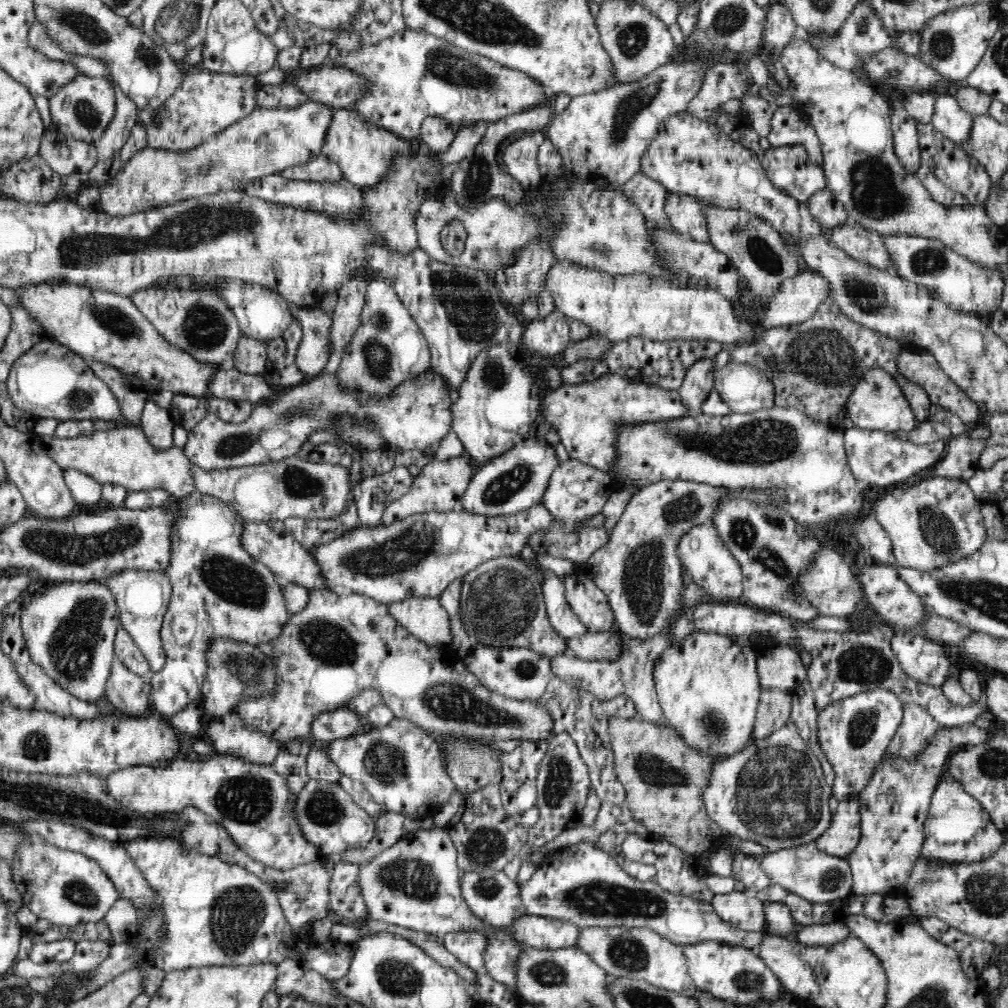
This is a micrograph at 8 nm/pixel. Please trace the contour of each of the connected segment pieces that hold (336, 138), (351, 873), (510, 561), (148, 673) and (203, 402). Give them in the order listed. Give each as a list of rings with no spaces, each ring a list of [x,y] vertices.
[[[335,109],[321,156],[334,162],[340,168],[344,178],[352,184],[361,188],[376,188],[396,168],[400,154],[410,153],[419,146],[419,142],[410,142],[391,132],[370,126],[363,121],[360,115],[354,114],[351,109]]]
[[[341,858],[332,870],[328,891],[329,909],[343,919],[357,919],[360,922],[370,915],[363,890],[359,886],[359,875],[366,863],[344,861]]]
[[[521,556],[484,561],[462,578],[460,612],[467,633],[484,647],[518,646],[551,659],[566,652],[566,641],[548,621],[543,584]]]
[[[122,626],[118,627],[115,634],[114,654],[126,665],[126,668],[150,680],[153,672],[149,669],[149,662],[134,643],[130,633]]]
[[[176,394],[169,412],[175,424],[189,432],[207,415],[207,398]]]

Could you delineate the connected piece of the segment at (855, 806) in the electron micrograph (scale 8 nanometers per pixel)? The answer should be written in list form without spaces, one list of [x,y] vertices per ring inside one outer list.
[[[856,797],[844,798],[833,811],[834,818],[828,830],[815,844],[820,852],[846,858],[855,851],[861,840],[862,800]]]

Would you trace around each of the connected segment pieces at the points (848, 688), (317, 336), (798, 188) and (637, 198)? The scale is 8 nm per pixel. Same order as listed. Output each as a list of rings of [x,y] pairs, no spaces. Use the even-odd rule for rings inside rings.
[[[743,601],[735,602],[705,602],[699,604],[692,614],[695,630],[702,632],[714,631],[721,635],[727,635],[739,645],[751,645],[758,635],[771,638],[784,646],[794,647],[797,650],[807,652],[812,660],[807,668],[807,676],[801,684],[797,684],[790,690],[792,708],[790,719],[794,720],[800,736],[806,746],[814,753],[820,762],[823,775],[828,787],[833,785],[835,774],[832,765],[825,758],[817,735],[817,714],[827,704],[845,699],[864,690],[889,690],[894,693],[900,702],[917,704],[928,711],[930,716],[943,728],[954,728],[966,723],[974,723],[978,716],[989,716],[982,702],[970,702],[968,706],[954,704],[942,688],[933,687],[930,684],[918,682],[910,678],[902,670],[896,655],[892,652],[891,642],[879,634],[848,631],[832,632],[820,630],[808,625],[800,625],[797,620],[791,619],[785,614],[768,615],[763,610],[755,611],[752,608],[744,608]]]
[[[291,306],[292,316],[299,321],[302,327],[303,337],[296,351],[296,367],[307,378],[315,378],[324,371],[329,361],[329,324],[331,312],[322,312],[318,306],[300,307]]]
[[[796,144],[771,146],[769,150],[764,152],[764,156],[760,160],[762,166],[766,168],[767,177],[772,181],[772,184],[775,184],[776,188],[780,188],[789,196],[793,196],[800,203],[807,200],[818,189],[826,188],[824,169],[809,163],[808,155],[802,146],[797,146]]]
[[[643,172],[635,174],[630,180],[627,180],[622,189],[628,200],[635,204],[646,219],[652,220],[652,223],[672,231],[679,232],[671,226],[664,207],[666,204],[666,197],[669,192],[662,184],[648,178]]]

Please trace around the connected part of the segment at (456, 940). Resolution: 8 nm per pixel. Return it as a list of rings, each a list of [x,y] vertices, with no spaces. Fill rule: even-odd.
[[[476,931],[450,932],[442,937],[444,947],[448,949],[462,964],[465,964],[474,973],[482,972],[484,968],[484,952],[486,938]]]

